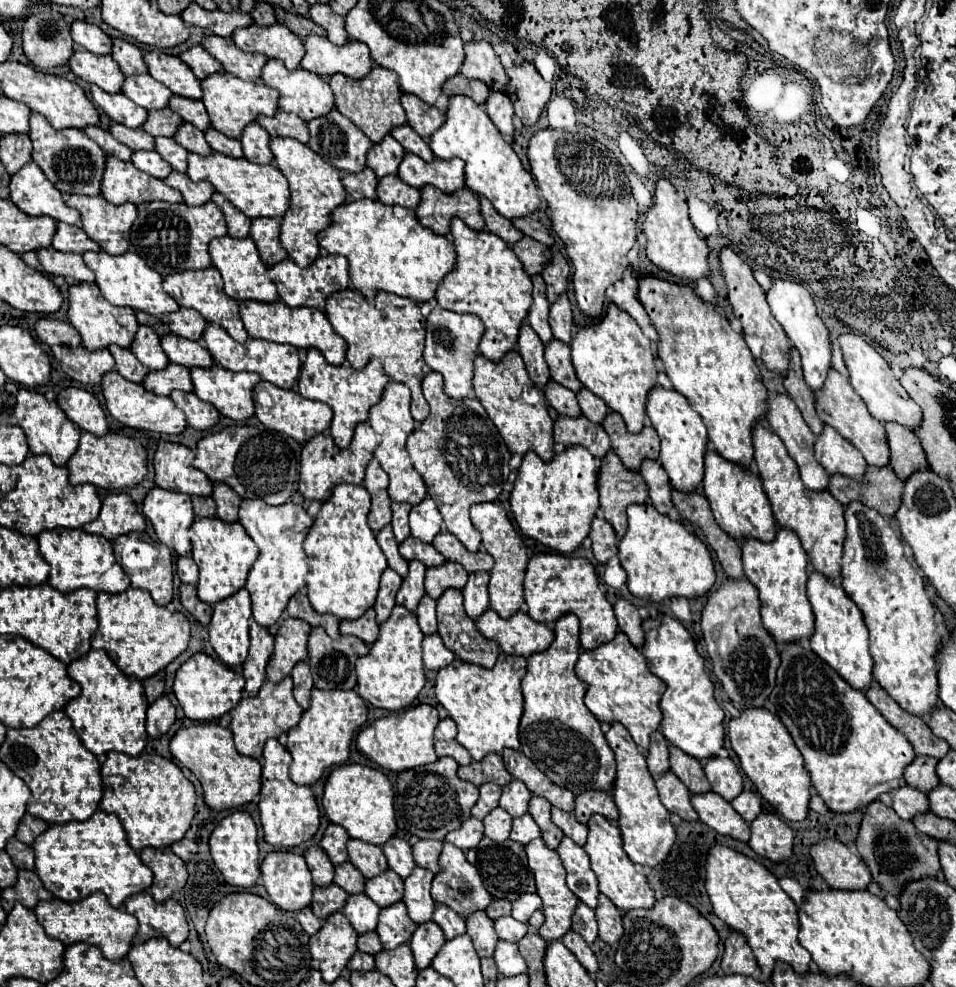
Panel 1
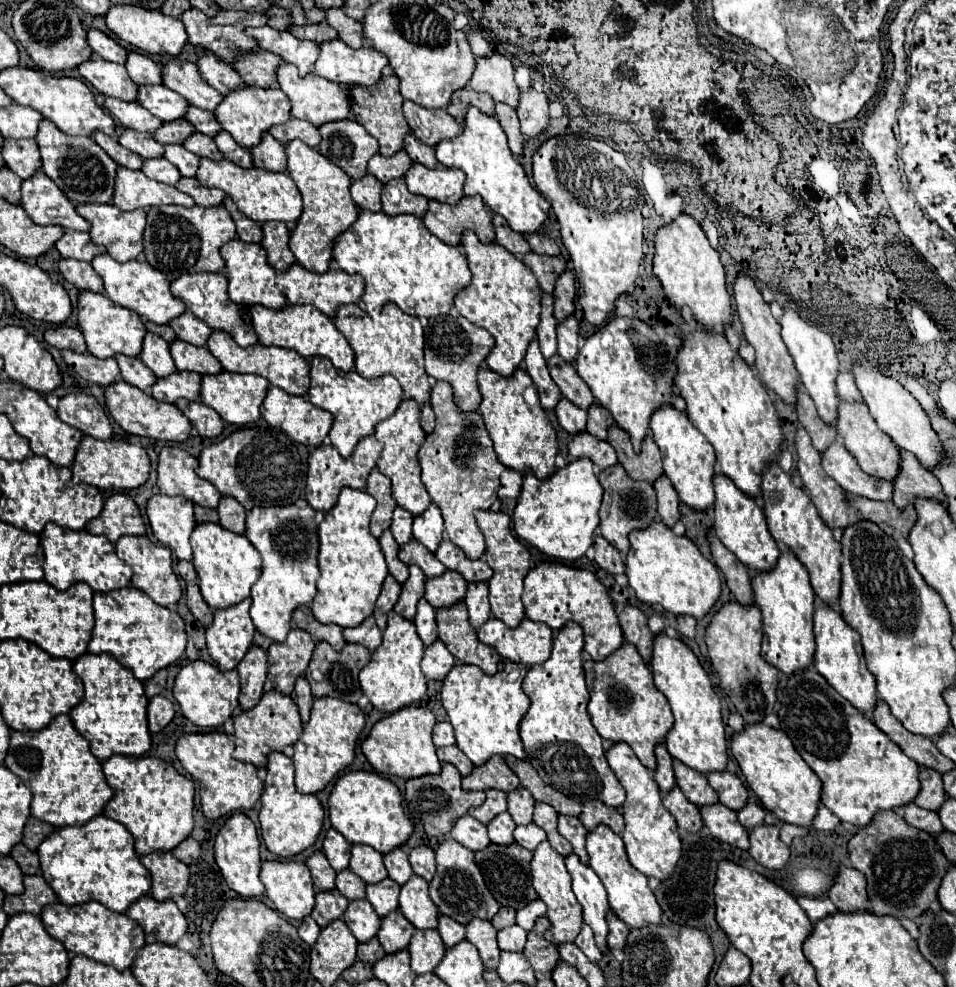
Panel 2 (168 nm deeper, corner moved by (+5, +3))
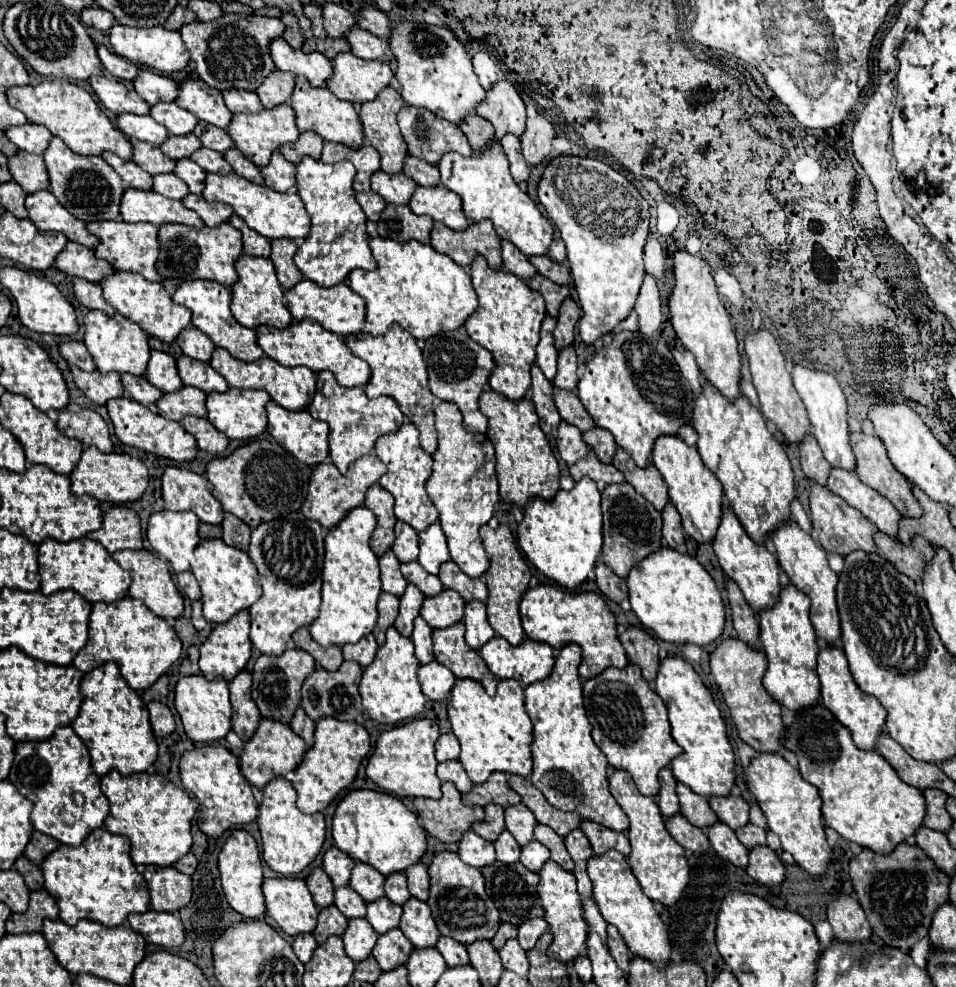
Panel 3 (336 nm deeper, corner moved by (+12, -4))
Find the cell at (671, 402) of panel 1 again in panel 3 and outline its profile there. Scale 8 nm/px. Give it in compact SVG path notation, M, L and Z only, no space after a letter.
M661 435L659 439L655 439L651 461L661 471L663 479L669 487L669 499L681 515L685 533L699 543L711 541L719 527L721 505L723 505L723 487L717 481L717 477L705 467L697 449L687 445L677 435Z

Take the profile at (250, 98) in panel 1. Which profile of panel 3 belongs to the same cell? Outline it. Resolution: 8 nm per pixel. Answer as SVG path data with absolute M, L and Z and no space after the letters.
M289 103L273 107L273 109L257 111L257 113L233 113L231 123L227 125L227 133L231 135L235 147L249 161L253 161L257 167L267 165L271 153L277 151L279 145L295 141L299 137L299 131L297 131L297 125L295 125L295 113L293 113L293 109L291 109Z

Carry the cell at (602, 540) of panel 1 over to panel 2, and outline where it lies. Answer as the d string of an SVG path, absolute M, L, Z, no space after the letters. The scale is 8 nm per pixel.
M596 536L594 540L594 550L596 550L596 564L606 570L612 576L624 574L624 558L616 552L616 548L612 544L608 544L606 540L602 540L602 536Z

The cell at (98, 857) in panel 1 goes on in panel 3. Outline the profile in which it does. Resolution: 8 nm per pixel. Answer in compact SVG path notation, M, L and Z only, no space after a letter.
M95 829L77 845L59 845L47 855L41 865L45 889L59 907L59 917L67 925L79 919L99 921L105 927L117 927L129 913L143 913L149 909L149 891L143 875L129 857L129 843L123 835L111 835L105 829Z

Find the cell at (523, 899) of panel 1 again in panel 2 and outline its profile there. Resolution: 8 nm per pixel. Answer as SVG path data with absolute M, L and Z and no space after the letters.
M534 900L530 902L526 908L518 910L516 914L516 924L522 926L526 932L530 932L534 928L534 922L540 918L540 916L546 916L546 904L542 900Z

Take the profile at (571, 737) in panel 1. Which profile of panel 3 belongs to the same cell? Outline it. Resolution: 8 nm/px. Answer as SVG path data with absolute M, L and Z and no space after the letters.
M567 643L555 657L553 671L547 679L535 681L525 689L525 709L533 721L533 771L531 783L545 799L561 811L577 811L581 819L595 821L615 831L625 831L627 815L609 793L607 759L591 739L591 725L585 715L581 683L579 683L579 645Z

